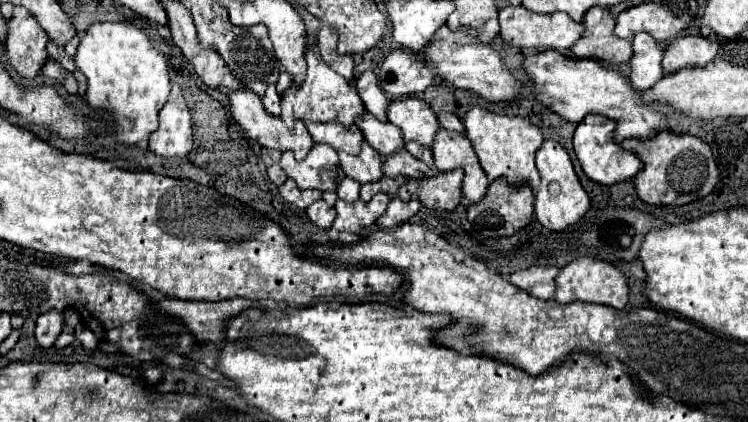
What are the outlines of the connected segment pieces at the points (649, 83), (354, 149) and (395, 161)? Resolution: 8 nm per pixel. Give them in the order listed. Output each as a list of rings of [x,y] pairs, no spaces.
[[[640,32],[632,42],[634,56],[630,60],[630,82],[636,90],[652,88],[662,76],[662,56],[664,52],[658,48],[656,40],[648,32]]]
[[[304,122],[304,126],[312,134],[314,142],[328,144],[334,150],[344,150],[348,154],[360,152],[360,144],[362,144],[364,136],[358,128],[344,128],[344,126],[340,126],[340,122],[328,122],[328,124]]]
[[[398,150],[396,154],[390,154],[388,158],[384,158],[382,162],[382,172],[384,176],[408,176],[408,178],[422,178],[422,176],[430,176],[432,170],[418,158],[414,158],[408,150]]]

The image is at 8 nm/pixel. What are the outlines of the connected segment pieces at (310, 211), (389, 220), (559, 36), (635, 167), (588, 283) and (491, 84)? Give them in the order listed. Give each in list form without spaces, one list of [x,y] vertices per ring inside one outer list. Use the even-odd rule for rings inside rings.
[[[318,200],[312,206],[308,206],[306,214],[320,228],[330,228],[332,222],[334,222],[334,218],[336,218],[336,210],[332,206],[328,206],[324,200]]]
[[[392,198],[386,212],[378,218],[378,224],[382,228],[394,228],[400,226],[402,222],[410,220],[420,208],[420,202],[416,202],[416,198],[412,198],[410,202],[402,202],[400,198]]]
[[[506,6],[498,12],[500,20],[500,36],[518,48],[536,48],[536,50],[568,50],[576,44],[576,40],[584,34],[584,26],[572,22],[572,18],[564,12],[554,14],[536,14],[526,10],[524,6]]]
[[[586,116],[574,132],[574,152],[582,164],[582,170],[590,180],[598,184],[624,182],[634,178],[636,172],[642,170],[642,162],[632,152],[626,152],[620,144],[614,142],[614,130],[616,130],[614,120],[606,116]]]
[[[582,256],[572,260],[570,264],[566,264],[560,274],[556,276],[556,294],[554,294],[556,302],[560,304],[568,304],[574,300],[586,300],[586,302],[594,302],[594,304],[604,304],[604,306],[612,306],[616,310],[624,310],[626,302],[628,302],[628,284],[624,274],[598,258],[590,258],[590,256]]]
[[[442,26],[432,38],[432,44],[422,52],[422,56],[436,66],[436,72],[446,82],[450,82],[456,88],[474,90],[484,100],[510,102],[522,92],[522,82],[516,76],[512,76],[512,72],[504,66],[502,56],[488,44],[480,42],[476,30],[472,28],[450,30],[448,26]]]

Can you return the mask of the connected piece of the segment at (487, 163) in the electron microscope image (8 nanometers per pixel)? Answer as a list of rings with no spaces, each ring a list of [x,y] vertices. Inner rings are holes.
[[[472,106],[466,112],[466,116],[462,118],[462,122],[466,128],[466,136],[474,144],[480,166],[488,176],[488,182],[494,182],[496,178],[504,176],[512,186],[526,184],[532,190],[538,188],[540,176],[538,176],[536,164],[534,164],[534,154],[540,148],[540,144],[544,142],[544,136],[538,126],[530,124],[528,118],[494,114],[482,106]]]

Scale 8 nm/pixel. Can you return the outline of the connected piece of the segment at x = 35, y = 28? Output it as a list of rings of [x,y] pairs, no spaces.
[[[14,6],[14,16],[8,22],[6,52],[16,72],[26,78],[34,78],[48,60],[46,44],[48,36],[40,28],[32,12],[24,6]]]

